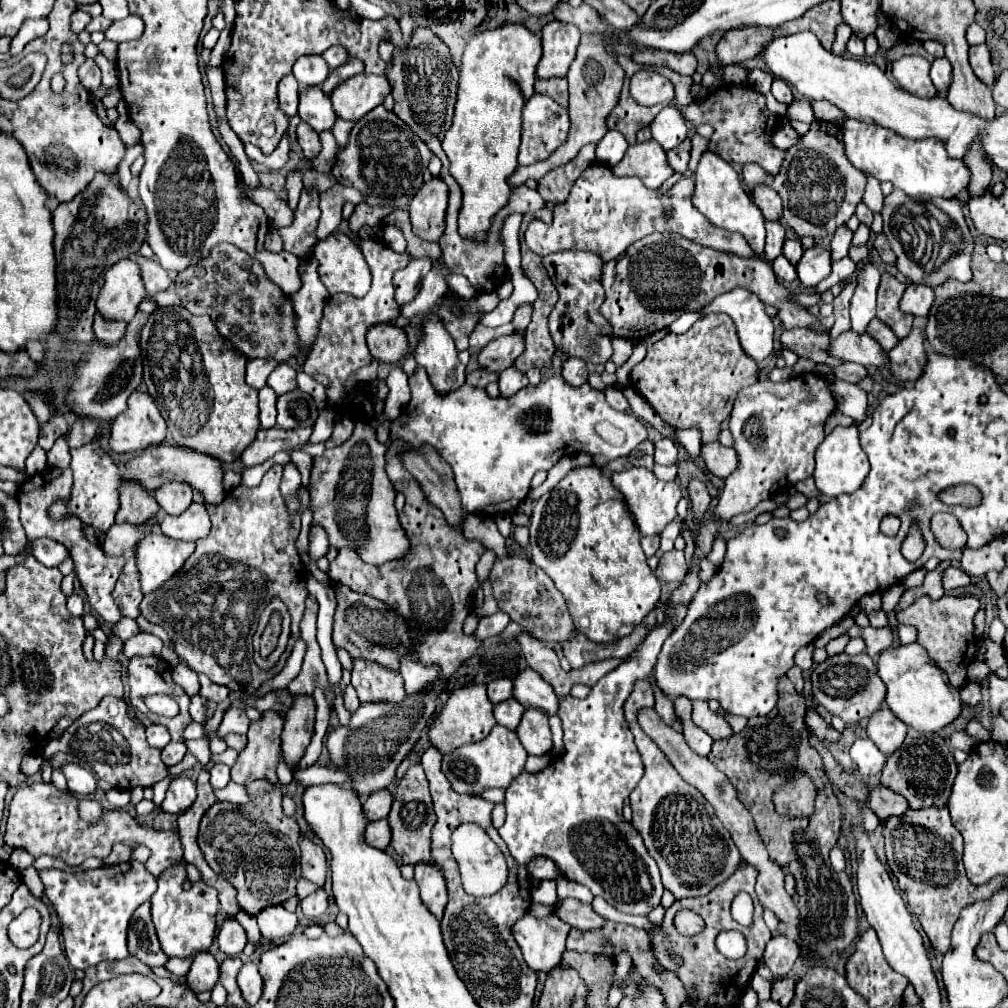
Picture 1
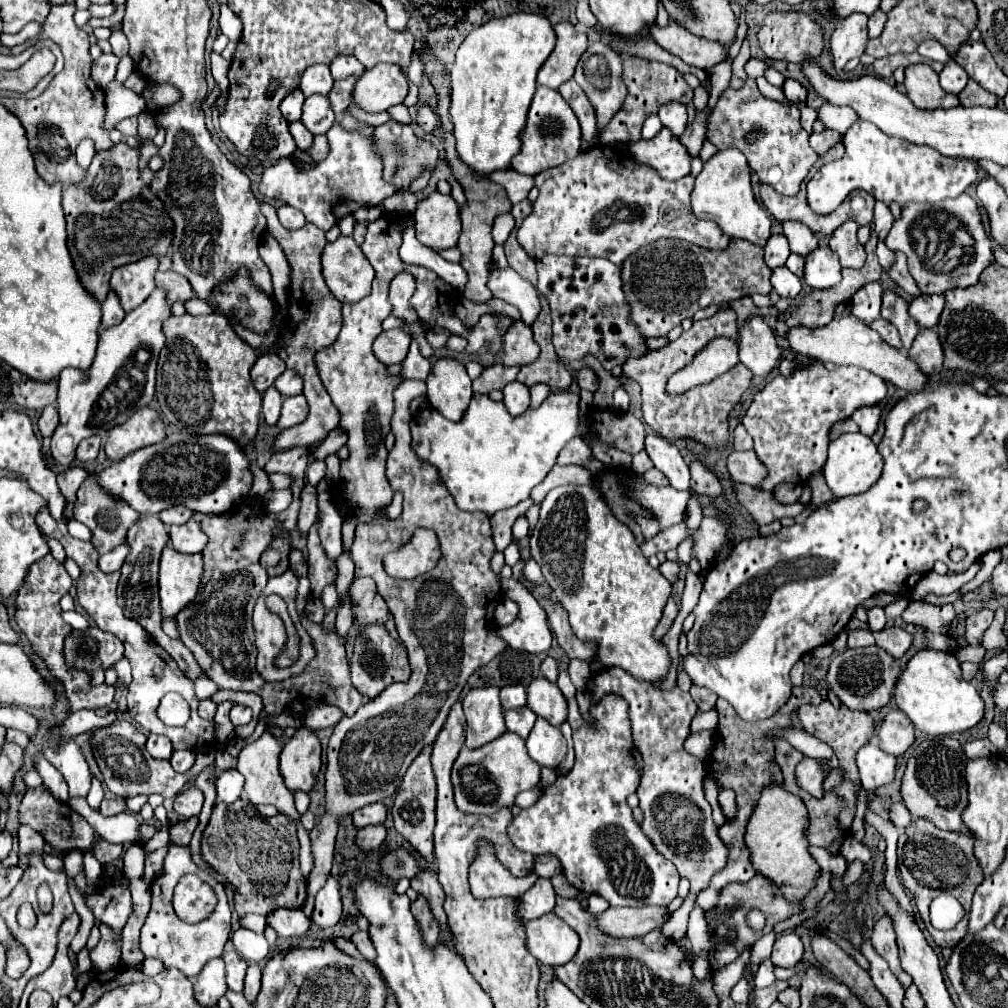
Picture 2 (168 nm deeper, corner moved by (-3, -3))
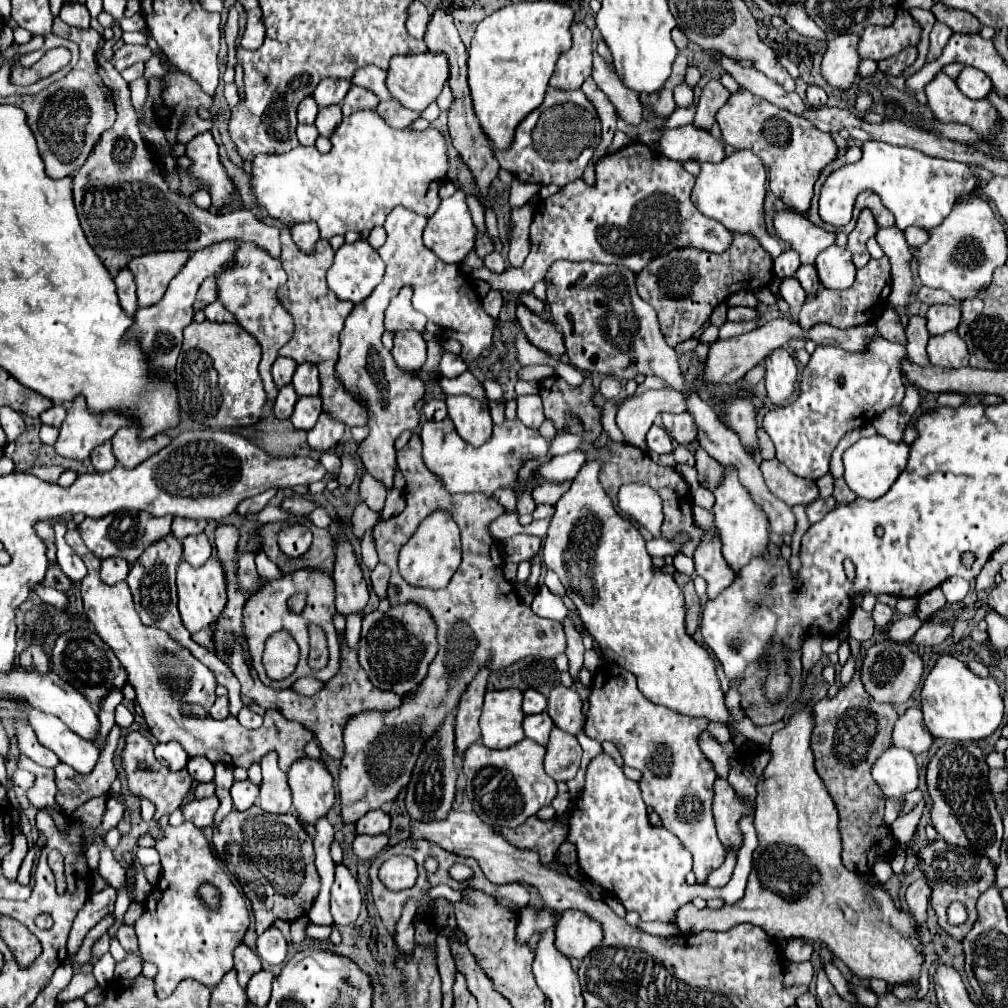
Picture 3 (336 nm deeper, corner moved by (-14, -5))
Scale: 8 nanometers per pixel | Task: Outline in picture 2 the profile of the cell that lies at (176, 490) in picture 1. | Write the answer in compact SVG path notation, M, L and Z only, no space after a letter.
M175 505L175 507L169 507L169 509L165 509L163 513L159 513L159 519L161 519L165 525L183 525L183 523L187 523L191 517L193 517L193 511L187 509L185 505Z

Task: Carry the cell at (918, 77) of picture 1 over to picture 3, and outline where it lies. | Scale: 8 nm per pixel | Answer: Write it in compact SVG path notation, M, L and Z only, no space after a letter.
M938 73L924 91L928 97L928 107L940 123L966 123L982 137L988 137L1002 125L996 107L988 103L988 99L968 99L956 87L956 81L950 79L946 73Z

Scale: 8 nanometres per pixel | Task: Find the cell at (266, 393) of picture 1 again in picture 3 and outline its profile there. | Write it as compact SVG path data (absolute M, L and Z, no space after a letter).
M292 385L282 387L278 397L276 397L276 401L274 401L274 413L276 413L276 417L278 419L288 419L292 415L292 411L294 411L296 399L298 399L298 395L296 395Z

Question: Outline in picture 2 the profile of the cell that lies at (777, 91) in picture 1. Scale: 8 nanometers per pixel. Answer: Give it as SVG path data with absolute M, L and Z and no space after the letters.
M785 79L785 83L783 83L783 93L785 93L785 99L787 99L789 103L803 101L805 95L807 95L805 87L803 87L799 81L795 81L795 79Z

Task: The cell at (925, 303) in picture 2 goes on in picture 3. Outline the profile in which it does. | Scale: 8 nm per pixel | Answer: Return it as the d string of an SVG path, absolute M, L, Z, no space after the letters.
M934 305L928 309L928 331L930 335L944 335L948 331L954 331L960 325L962 311L960 307L950 305Z

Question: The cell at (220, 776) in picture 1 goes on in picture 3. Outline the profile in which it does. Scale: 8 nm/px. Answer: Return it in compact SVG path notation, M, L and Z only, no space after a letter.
M236 781L232 785L232 799L234 799L234 807L238 811L246 811L248 807L252 807L258 799L258 787L252 781Z

